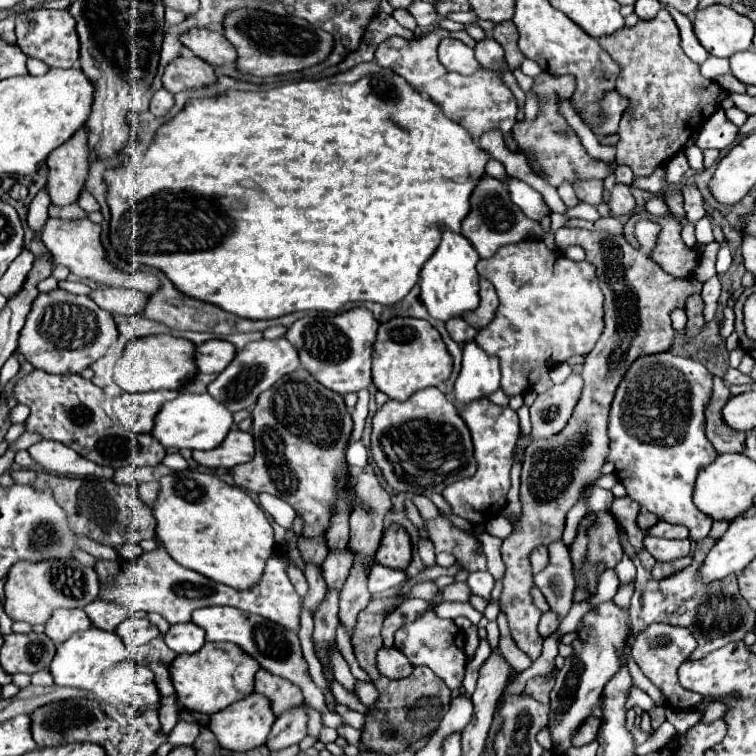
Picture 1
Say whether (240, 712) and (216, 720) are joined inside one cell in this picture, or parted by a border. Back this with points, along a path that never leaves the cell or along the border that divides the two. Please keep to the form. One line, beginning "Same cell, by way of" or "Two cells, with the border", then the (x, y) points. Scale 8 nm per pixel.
Same cell, by way of (228, 719)

